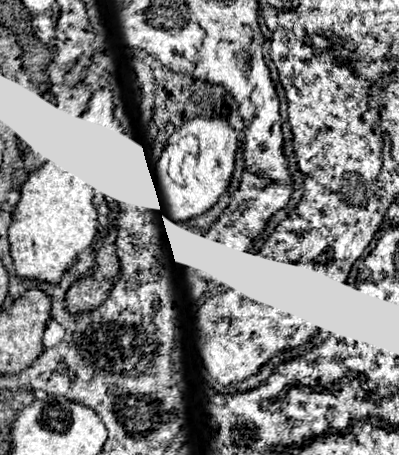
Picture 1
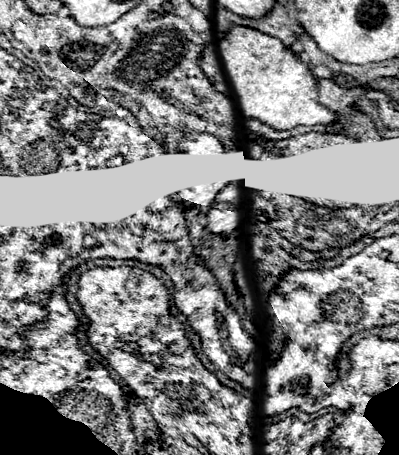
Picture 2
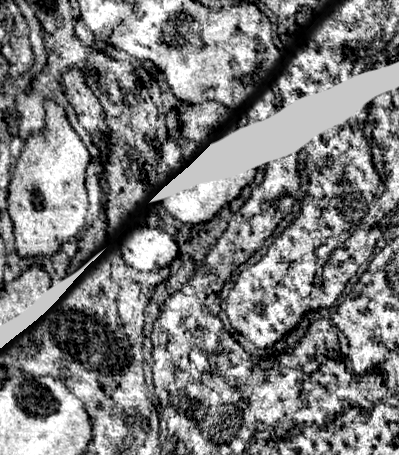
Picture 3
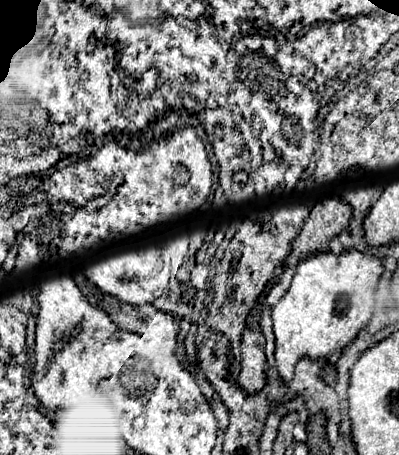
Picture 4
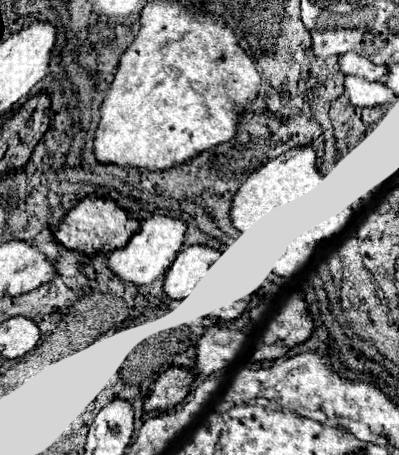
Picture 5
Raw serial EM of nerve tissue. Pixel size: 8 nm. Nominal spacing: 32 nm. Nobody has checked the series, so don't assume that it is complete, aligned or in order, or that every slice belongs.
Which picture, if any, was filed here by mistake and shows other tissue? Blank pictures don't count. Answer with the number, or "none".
5

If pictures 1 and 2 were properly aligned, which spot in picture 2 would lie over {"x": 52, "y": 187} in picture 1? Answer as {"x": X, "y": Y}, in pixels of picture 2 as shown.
{"x": 289, "y": 93}

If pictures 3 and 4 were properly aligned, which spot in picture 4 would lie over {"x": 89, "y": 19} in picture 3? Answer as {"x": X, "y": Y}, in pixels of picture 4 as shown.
{"x": 212, "y": 424}

